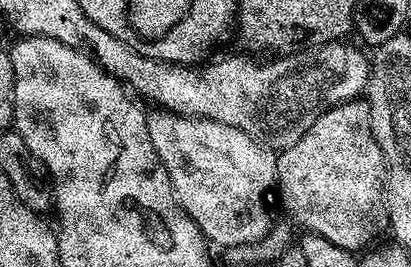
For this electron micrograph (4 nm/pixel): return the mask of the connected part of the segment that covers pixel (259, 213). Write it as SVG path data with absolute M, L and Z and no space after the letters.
M153 108L147 114L150 143L162 159L170 175L177 203L187 211L190 219L204 233L213 246L247 246L259 243L273 228L274 221L268 214L268 192L276 189L277 154L263 141L255 141L246 131L222 121L206 117L187 117L170 113L167 109Z

